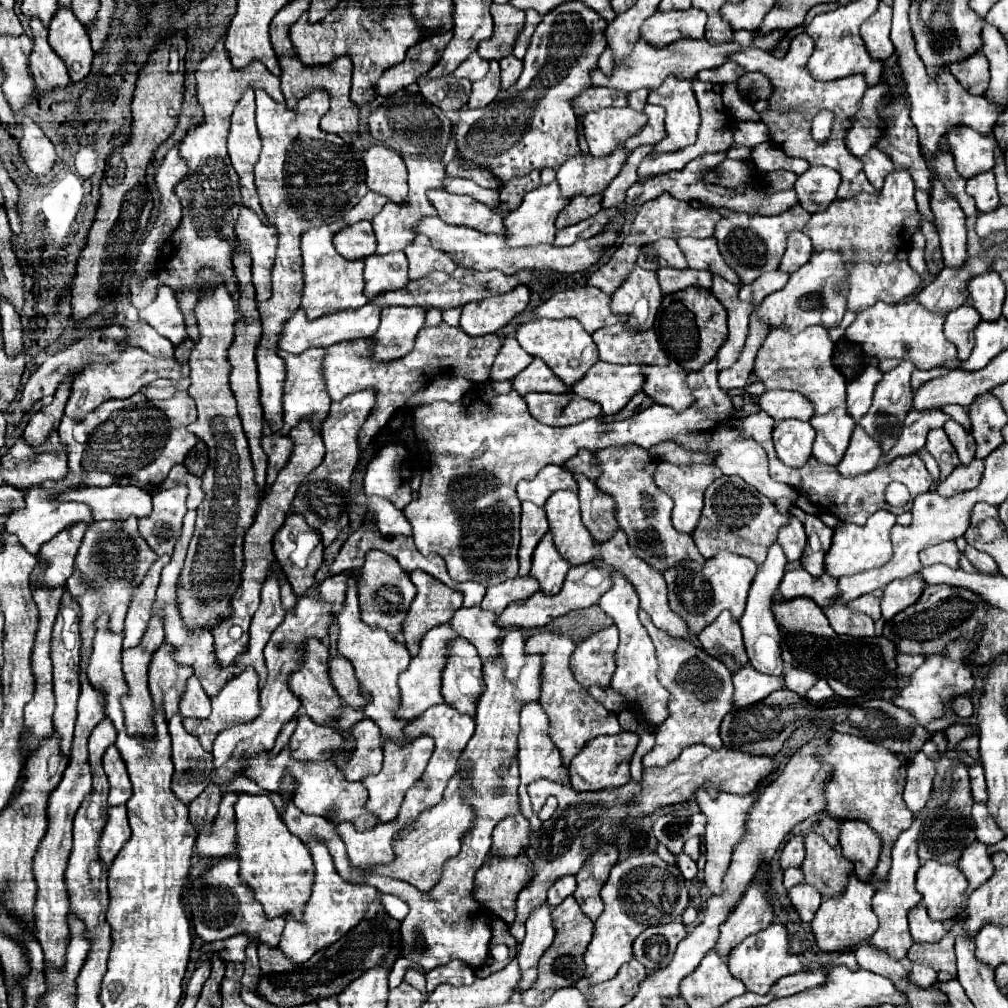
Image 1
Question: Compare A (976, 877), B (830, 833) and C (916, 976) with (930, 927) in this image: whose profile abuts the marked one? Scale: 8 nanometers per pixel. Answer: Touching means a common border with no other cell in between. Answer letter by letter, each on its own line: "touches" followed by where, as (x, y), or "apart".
A: apart
B: apart
C: apart

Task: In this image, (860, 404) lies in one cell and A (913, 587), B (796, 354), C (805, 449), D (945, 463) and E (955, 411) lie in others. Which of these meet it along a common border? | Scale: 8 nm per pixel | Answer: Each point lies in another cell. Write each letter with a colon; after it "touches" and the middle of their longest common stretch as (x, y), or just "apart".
A: apart
B: touches (846, 405)
C: apart
D: apart
E: apart

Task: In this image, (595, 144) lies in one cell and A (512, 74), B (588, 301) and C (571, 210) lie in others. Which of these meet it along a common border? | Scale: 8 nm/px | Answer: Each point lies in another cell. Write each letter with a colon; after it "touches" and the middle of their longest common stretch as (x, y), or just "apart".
A: apart
B: apart
C: apart

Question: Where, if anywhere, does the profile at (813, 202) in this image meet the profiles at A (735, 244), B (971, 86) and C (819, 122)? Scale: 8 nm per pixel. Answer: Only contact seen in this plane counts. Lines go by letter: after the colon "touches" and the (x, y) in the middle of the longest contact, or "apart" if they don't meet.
A: touches (804, 208)
B: apart
C: apart

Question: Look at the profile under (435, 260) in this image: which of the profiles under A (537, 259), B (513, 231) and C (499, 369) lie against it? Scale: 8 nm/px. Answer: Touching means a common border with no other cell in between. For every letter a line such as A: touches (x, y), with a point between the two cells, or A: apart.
A: touches (445, 252)
B: apart
C: apart

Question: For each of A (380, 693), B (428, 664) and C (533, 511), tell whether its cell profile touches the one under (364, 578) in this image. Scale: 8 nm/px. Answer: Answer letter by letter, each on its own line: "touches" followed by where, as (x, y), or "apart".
A: touches (360, 613)
B: apart
C: apart

